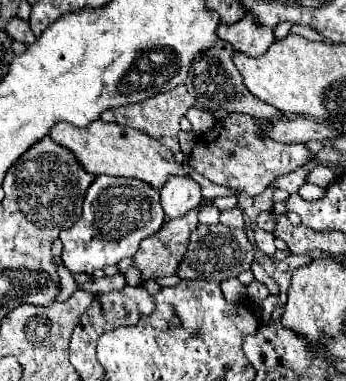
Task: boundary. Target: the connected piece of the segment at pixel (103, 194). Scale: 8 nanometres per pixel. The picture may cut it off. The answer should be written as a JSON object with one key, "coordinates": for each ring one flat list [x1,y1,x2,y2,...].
{"coordinates":[[97,176,87,190,81,218,59,234,63,242,63,266,71,274,93,274,97,268,131,258,139,250,139,242,155,234,163,222,165,212,159,202,159,192,147,182,137,178]]}

